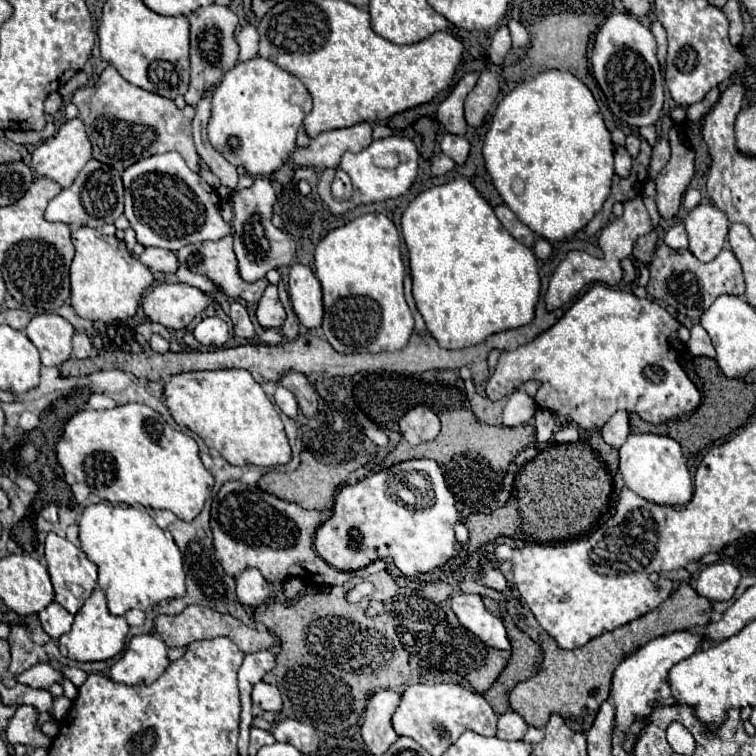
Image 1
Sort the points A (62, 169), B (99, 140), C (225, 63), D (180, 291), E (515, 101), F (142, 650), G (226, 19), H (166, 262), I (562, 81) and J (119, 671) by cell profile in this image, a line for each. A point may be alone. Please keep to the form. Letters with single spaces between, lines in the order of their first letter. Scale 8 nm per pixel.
A
B
C G
D
E I
F J
H

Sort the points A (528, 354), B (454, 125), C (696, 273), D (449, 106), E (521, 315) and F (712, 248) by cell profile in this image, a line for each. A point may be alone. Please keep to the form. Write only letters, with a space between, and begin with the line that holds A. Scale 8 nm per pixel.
A
B D
C
E
F

